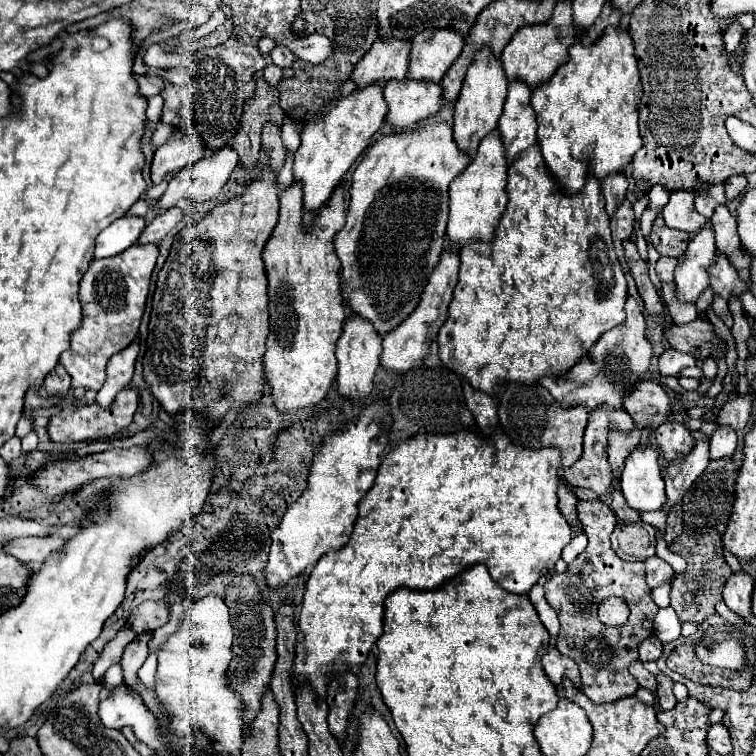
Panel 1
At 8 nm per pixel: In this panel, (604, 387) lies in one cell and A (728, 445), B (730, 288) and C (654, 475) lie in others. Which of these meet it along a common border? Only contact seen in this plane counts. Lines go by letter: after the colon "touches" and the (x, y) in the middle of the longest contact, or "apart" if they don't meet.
A: apart
B: apart
C: apart

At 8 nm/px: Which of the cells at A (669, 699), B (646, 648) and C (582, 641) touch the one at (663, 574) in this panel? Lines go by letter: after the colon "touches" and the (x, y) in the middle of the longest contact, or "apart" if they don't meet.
A: apart
B: apart
C: touches (645, 576)

